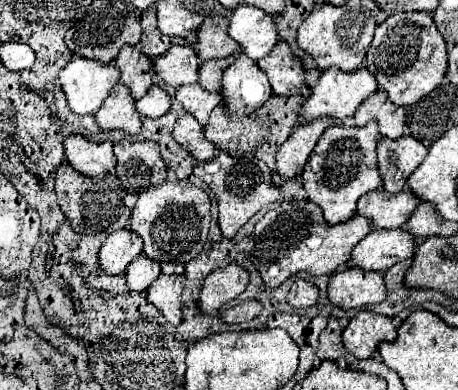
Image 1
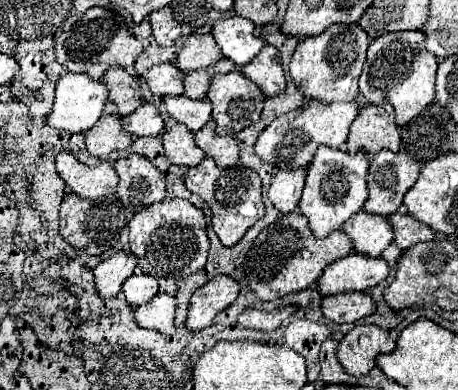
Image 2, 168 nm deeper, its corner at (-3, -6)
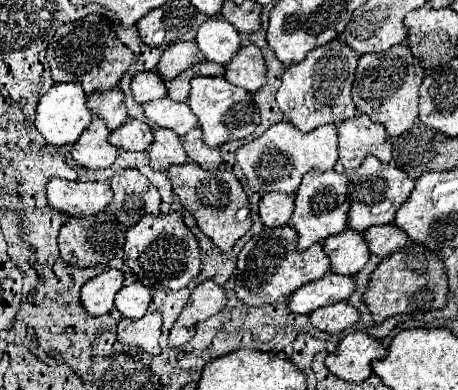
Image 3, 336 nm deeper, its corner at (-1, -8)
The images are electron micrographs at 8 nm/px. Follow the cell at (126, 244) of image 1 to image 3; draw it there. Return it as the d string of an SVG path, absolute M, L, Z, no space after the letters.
M106 270L88 280L80 290L80 304L90 316L108 314L114 308L114 294L122 288L124 274L120 270Z

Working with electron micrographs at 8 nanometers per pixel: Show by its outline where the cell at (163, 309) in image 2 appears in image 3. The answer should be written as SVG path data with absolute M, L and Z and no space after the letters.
M148 312L140 320L126 320L126 318L120 320L116 334L120 342L142 348L144 352L154 356L154 352L160 352L160 346L158 346L160 326L162 326L160 312Z

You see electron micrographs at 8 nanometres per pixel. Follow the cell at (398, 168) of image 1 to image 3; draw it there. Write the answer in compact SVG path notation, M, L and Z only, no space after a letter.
M368 156L360 168L356 168L350 176L350 212L348 226L356 232L364 232L370 226L390 224L394 222L394 214L400 204L406 202L410 192L414 190L414 182L400 170L390 164L382 164L378 158Z

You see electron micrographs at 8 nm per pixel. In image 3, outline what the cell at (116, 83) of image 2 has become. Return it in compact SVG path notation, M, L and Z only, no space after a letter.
M112 88L108 92L96 92L88 98L88 108L94 112L94 116L102 118L108 126L108 130L116 130L128 120L128 112L124 106L124 94L118 88Z

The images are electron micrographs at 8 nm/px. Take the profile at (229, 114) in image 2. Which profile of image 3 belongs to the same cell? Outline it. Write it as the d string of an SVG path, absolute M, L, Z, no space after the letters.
M196 76L190 82L190 96L188 96L188 106L192 112L198 116L198 126L202 130L202 140L208 146L222 146L230 140L240 140L248 138L256 126L258 126L258 108L252 100L252 96L244 90L238 88L224 78L202 78Z

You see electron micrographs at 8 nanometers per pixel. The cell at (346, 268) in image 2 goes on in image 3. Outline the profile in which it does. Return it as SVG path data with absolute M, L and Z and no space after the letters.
M328 272L326 276L294 290L288 298L288 310L292 314L312 314L316 308L348 300L354 288L356 286L350 276L338 276Z

